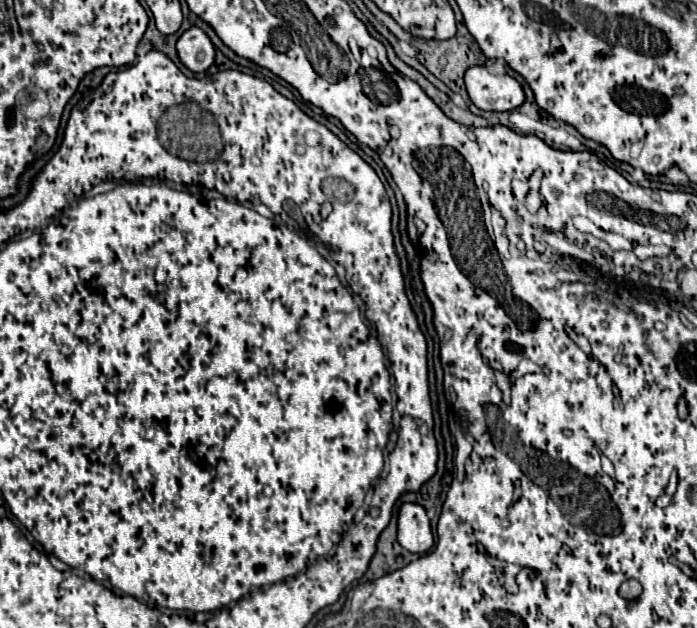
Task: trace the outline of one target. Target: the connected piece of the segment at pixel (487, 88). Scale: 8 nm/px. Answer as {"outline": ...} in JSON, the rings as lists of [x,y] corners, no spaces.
{"outline":[[[472,66],[464,74],[470,100],[480,110],[508,112],[524,102],[522,86],[508,74],[492,74],[486,66]]]}

